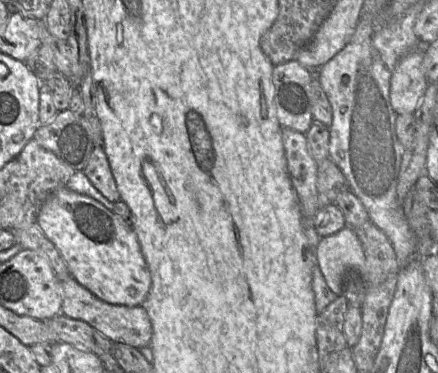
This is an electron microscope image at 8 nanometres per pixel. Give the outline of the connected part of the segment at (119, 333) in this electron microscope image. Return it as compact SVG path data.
M73 277L62 281L63 303L61 313L67 317L87 322L114 343L136 348L149 346L153 334L152 323L146 309L140 306L115 305L95 296Z

